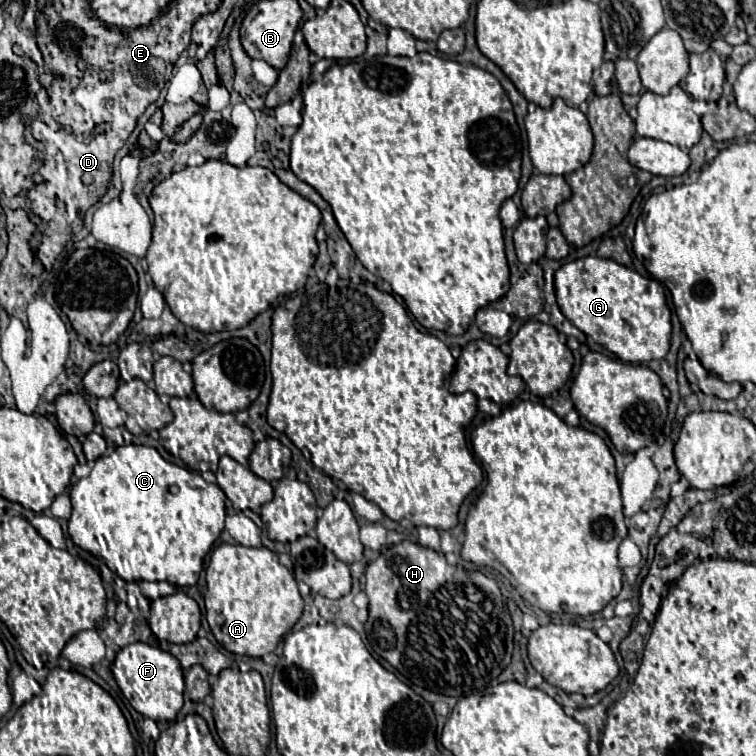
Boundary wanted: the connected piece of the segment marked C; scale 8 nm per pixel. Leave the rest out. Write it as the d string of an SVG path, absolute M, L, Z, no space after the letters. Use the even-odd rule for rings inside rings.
M136 444L120 446L112 454L100 456L90 476L72 484L70 500L74 508L68 522L72 542L92 556L102 558L122 580L132 582L166 580L174 586L194 586L204 566L204 556L220 536L226 517L226 496L218 484L206 482L198 472L166 462L154 448Z

